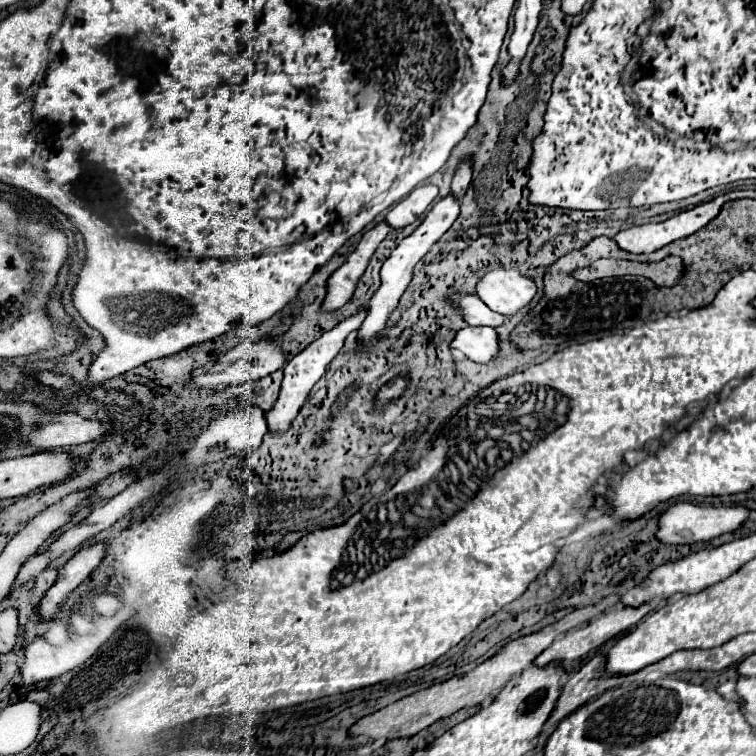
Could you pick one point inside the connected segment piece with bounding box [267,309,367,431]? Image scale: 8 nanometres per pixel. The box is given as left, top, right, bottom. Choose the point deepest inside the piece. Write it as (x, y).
(304, 370)

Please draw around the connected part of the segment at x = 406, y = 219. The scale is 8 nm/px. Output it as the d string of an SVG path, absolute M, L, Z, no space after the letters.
M423 183L419 187L415 187L405 199L401 199L389 213L387 213L387 223L393 229L405 227L409 223L413 223L429 205L431 201L437 197L437 187L431 183Z

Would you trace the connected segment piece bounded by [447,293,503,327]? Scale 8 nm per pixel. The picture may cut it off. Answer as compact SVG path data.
M451 293L449 297L451 307L463 317L463 321L467 325L487 325L487 327L499 327L503 323L503 315L487 309L487 305L483 305L483 301L479 301L479 297L475 295L467 295L467 293Z

